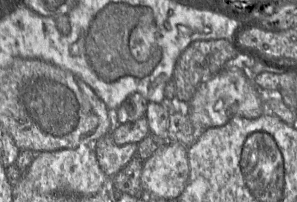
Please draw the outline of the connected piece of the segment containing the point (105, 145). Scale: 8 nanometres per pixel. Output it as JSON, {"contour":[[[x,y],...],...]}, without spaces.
{"contour":[[[111,133],[106,134],[94,144],[98,164],[108,178],[123,169],[137,153],[138,144],[117,145]]]}

